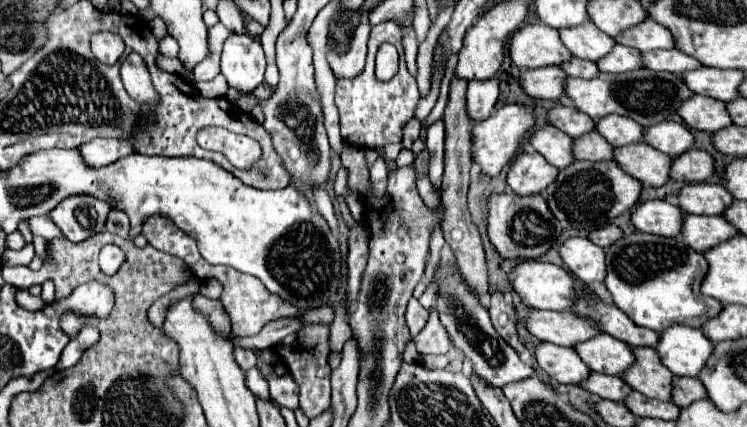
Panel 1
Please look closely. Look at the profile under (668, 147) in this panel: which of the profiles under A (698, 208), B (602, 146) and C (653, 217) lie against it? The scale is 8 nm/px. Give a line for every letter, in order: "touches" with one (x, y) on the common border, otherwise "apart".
A: apart
B: apart
C: apart

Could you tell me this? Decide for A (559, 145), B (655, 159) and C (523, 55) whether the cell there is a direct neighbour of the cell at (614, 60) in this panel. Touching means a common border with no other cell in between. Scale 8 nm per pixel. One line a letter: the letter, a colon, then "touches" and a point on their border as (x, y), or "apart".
A: apart
B: apart
C: apart

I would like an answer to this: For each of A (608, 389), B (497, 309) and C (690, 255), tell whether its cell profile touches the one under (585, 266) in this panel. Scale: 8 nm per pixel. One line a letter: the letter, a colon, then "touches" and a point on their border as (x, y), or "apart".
A: apart
B: apart
C: touches (605, 264)

